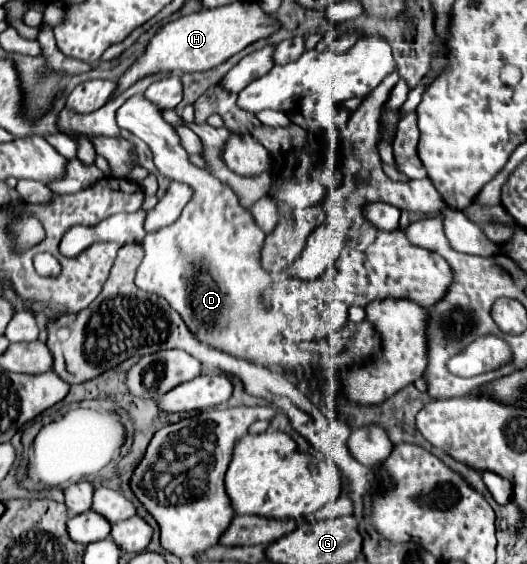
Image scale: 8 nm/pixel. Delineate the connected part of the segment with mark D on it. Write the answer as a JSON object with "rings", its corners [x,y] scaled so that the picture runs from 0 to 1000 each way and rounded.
{"rings":[[[269,167],[250,170],[220,199],[220,216],[228,227],[247,230],[254,241],[262,241],[281,255],[281,262],[292,273],[292,291],[307,312],[357,326],[368,340],[361,358],[349,365],[342,387],[326,401],[304,404],[300,411],[285,411],[269,426],[273,461],[258,482],[254,496],[258,507],[281,521],[315,528],[319,539],[345,560],[357,585],[398,617],[414,617],[429,628],[471,638],[478,645],[493,645],[501,652],[531,652],[562,660],[573,677],[588,677],[603,652],[603,635],[592,624],[569,621],[562,610],[546,610],[546,603],[535,596],[535,589],[546,582],[546,564],[535,553],[516,550],[505,535],[505,521],[512,518],[524,496],[493,468],[493,443],[501,436],[505,415],[490,404],[478,379],[455,365],[452,348],[433,326],[417,323],[395,301],[383,301],[361,287],[357,270],[342,255],[342,241],[307,209],[300,188],[285,184]]]}

